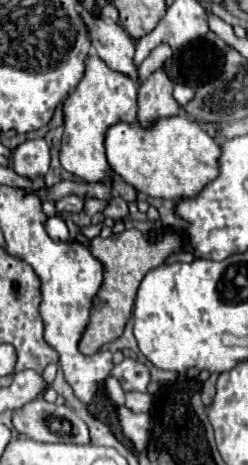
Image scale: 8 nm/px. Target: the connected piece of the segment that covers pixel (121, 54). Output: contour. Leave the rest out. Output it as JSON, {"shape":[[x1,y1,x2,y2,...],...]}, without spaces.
{"shape":[[92,18,94,26,88,26,88,40,94,52,116,72,122,72,136,80,134,66,134,42,116,22,104,22,102,18]]}

